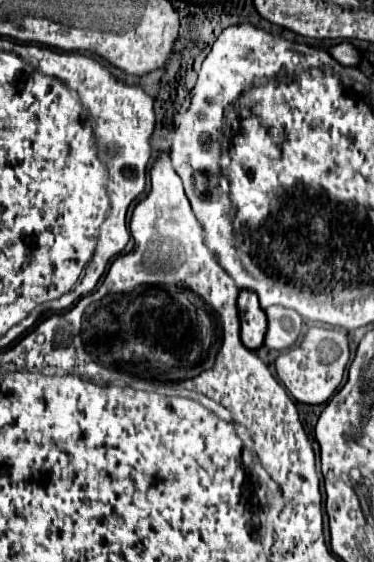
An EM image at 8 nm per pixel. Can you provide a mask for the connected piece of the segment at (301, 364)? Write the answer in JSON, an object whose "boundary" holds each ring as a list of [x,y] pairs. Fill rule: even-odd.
{"boundary":[[[310,327],[298,345],[290,347],[288,351],[282,351],[276,357],[274,365],[276,365],[278,379],[296,401],[320,405],[320,403],[326,403],[338,389],[344,369],[348,365],[348,359],[350,359],[348,337],[342,329]]]}

